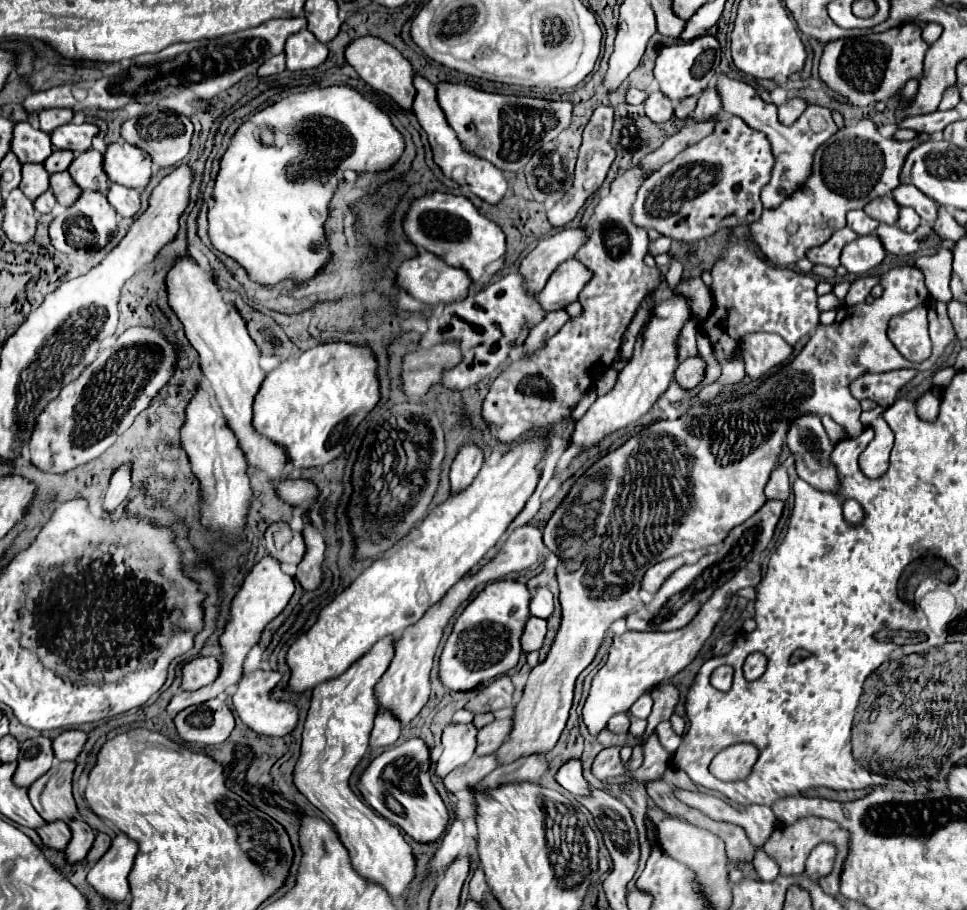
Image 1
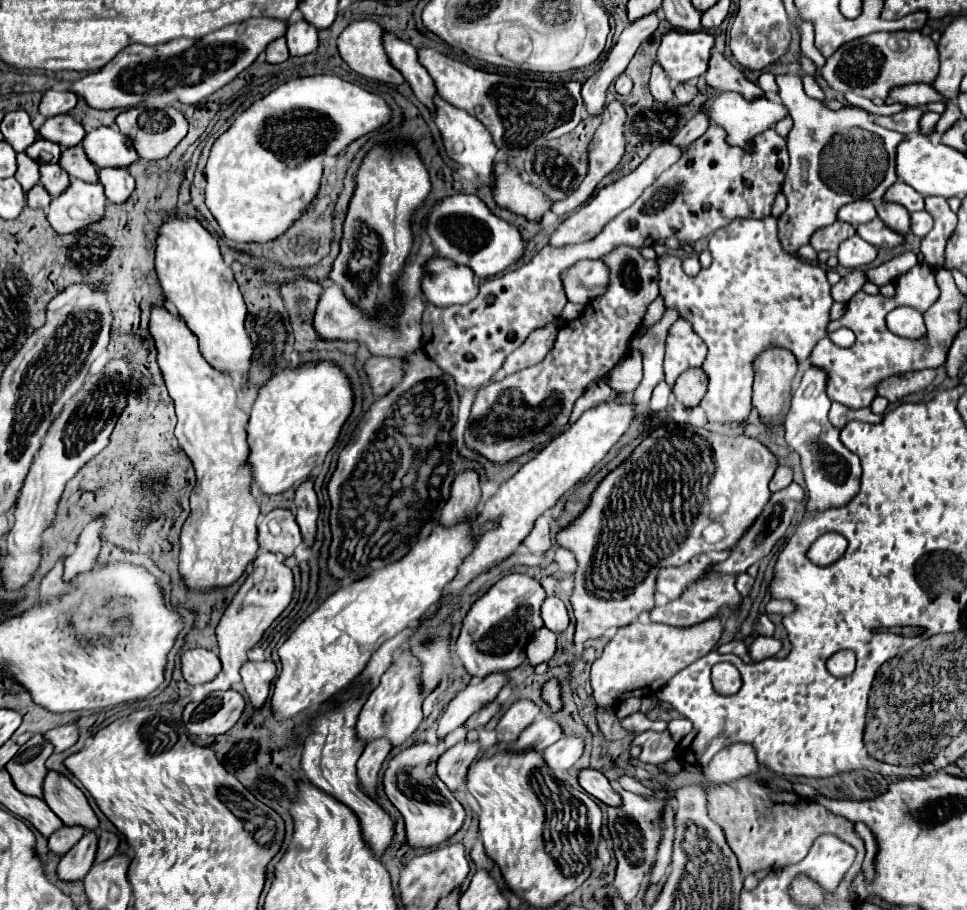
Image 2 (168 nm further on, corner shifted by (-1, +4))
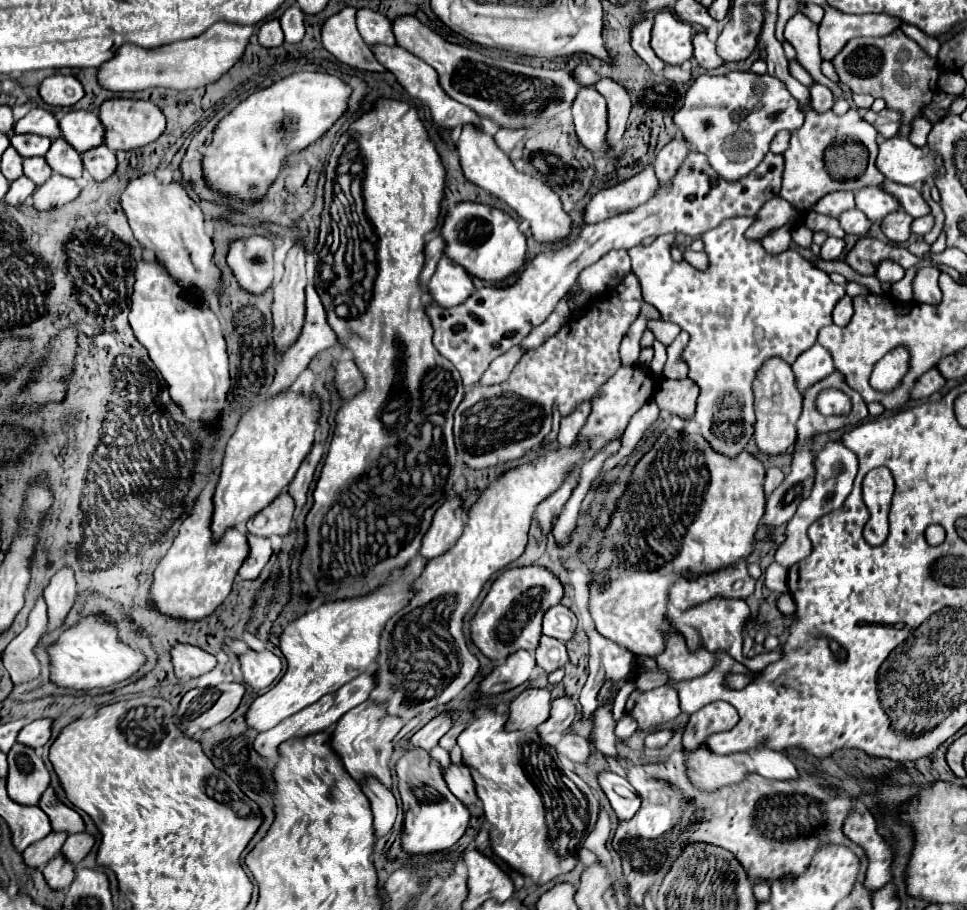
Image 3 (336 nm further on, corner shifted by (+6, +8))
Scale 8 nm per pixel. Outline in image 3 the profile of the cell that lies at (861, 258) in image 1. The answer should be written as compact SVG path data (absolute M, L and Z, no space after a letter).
M831 236L831 238L827 238L827 242L821 248L821 258L823 260L839 260L845 254L845 248L847 248L847 244L843 238Z

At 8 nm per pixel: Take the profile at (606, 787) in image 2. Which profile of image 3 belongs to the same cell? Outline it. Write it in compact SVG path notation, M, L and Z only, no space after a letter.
M599 772L597 782L599 782L601 790L605 792L605 796L609 798L611 808L615 810L617 818L627 820L639 810L641 798L637 796L633 786L623 776L613 774L613 772Z

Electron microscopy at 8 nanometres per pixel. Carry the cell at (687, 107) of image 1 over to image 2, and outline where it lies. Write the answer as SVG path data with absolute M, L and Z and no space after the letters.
M688 80L688 82L684 82L684 84L676 84L676 86L674 86L674 96L676 96L676 100L678 100L680 104L688 104L696 94L698 94L698 90L696 90L696 80Z

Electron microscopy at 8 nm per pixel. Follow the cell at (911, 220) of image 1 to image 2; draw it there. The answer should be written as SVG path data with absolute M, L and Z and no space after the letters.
M912 212L912 232L918 236L918 238L924 238L934 226L934 220L928 212Z

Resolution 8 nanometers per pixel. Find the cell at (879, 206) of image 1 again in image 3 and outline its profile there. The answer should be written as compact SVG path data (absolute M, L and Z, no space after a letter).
M891 212L881 220L881 230L891 242L905 242L911 236L911 222L913 218L907 212Z

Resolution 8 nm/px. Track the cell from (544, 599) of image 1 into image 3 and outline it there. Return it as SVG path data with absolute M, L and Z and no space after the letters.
M563 604L549 608L543 616L543 634L557 638L557 640L563 640L563 642L573 636L575 626L577 626L575 614Z

